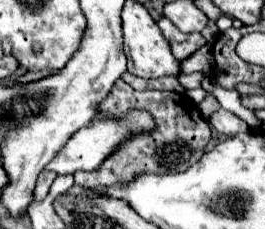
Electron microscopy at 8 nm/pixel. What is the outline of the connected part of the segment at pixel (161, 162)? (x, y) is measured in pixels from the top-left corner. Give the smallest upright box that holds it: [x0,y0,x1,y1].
[75,79,211,187]

